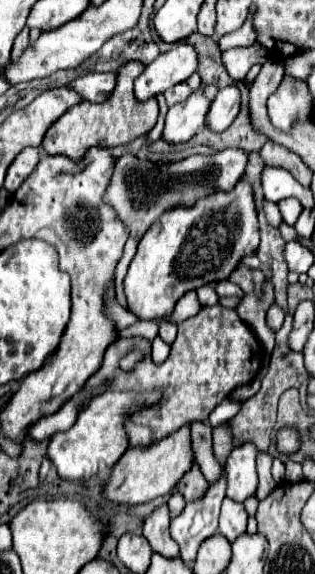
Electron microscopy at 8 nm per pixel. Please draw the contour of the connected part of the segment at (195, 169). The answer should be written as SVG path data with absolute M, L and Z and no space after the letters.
M224 149L214 155L190 155L182 161L154 163L150 159L140 159L132 153L122 153L114 161L112 179L106 187L104 201L114 207L114 211L126 225L130 237L142 239L142 235L162 217L162 213L178 205L194 205L198 203L198 199L208 197L218 189L234 189L234 185L244 173L246 155L248 153L242 149Z

